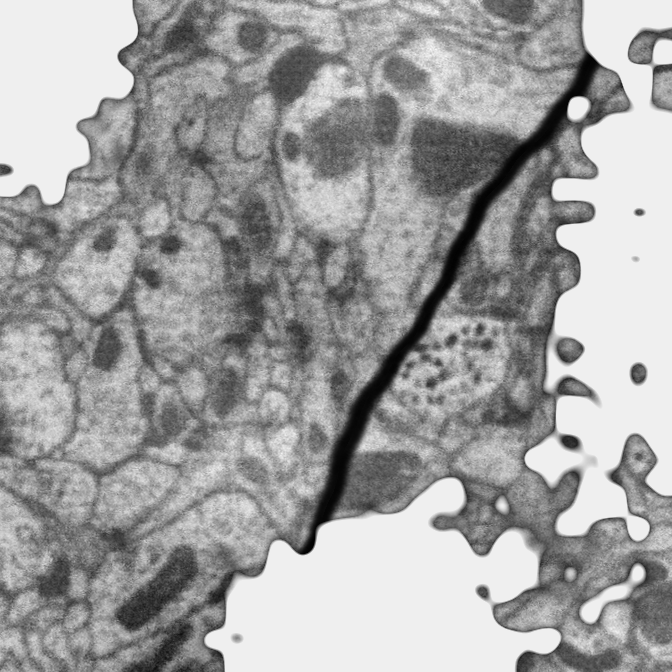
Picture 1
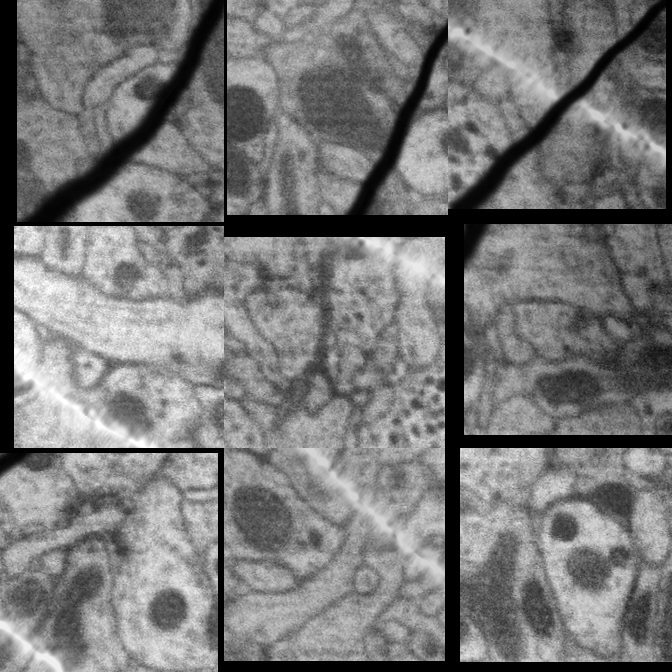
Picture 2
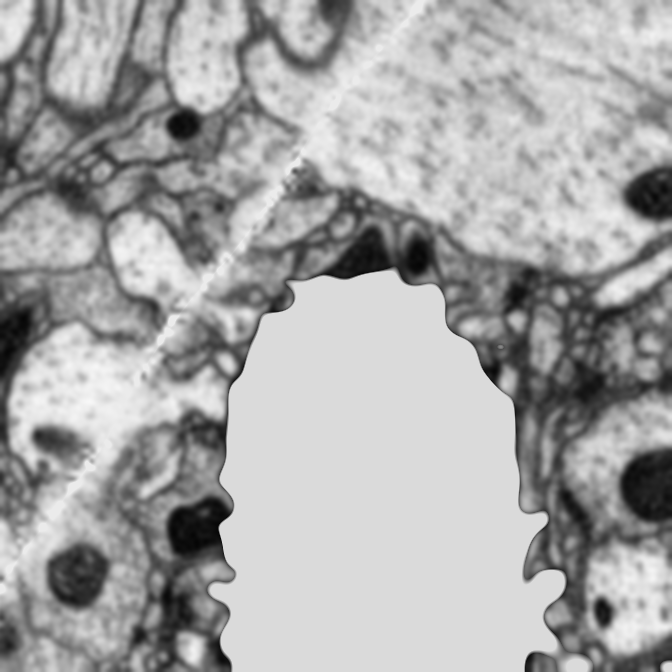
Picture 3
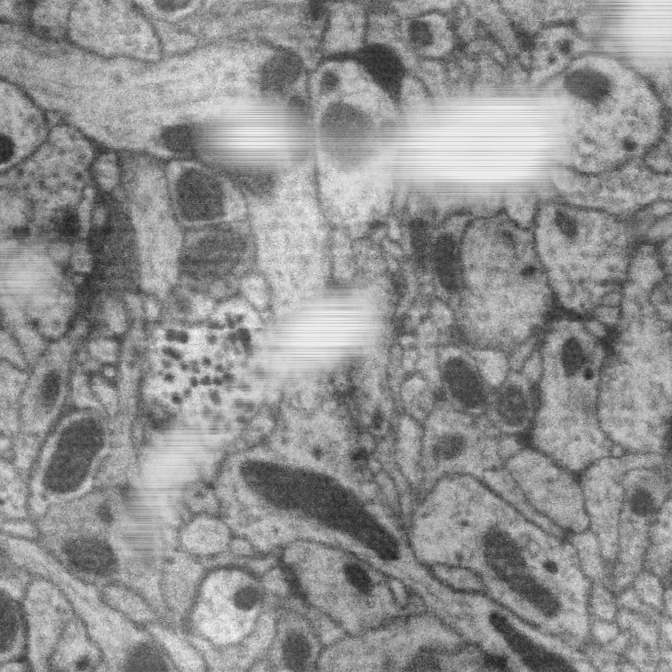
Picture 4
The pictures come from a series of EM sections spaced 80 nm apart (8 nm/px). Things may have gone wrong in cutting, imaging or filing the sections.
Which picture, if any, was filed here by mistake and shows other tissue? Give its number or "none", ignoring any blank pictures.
3

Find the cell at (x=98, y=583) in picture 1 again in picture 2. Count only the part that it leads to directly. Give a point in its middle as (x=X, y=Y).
(x=255, y=513)

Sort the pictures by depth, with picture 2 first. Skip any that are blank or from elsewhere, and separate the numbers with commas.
2, 4, 1

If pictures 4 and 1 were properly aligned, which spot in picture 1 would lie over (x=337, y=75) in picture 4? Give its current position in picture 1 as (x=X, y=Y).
(x=342, y=80)

